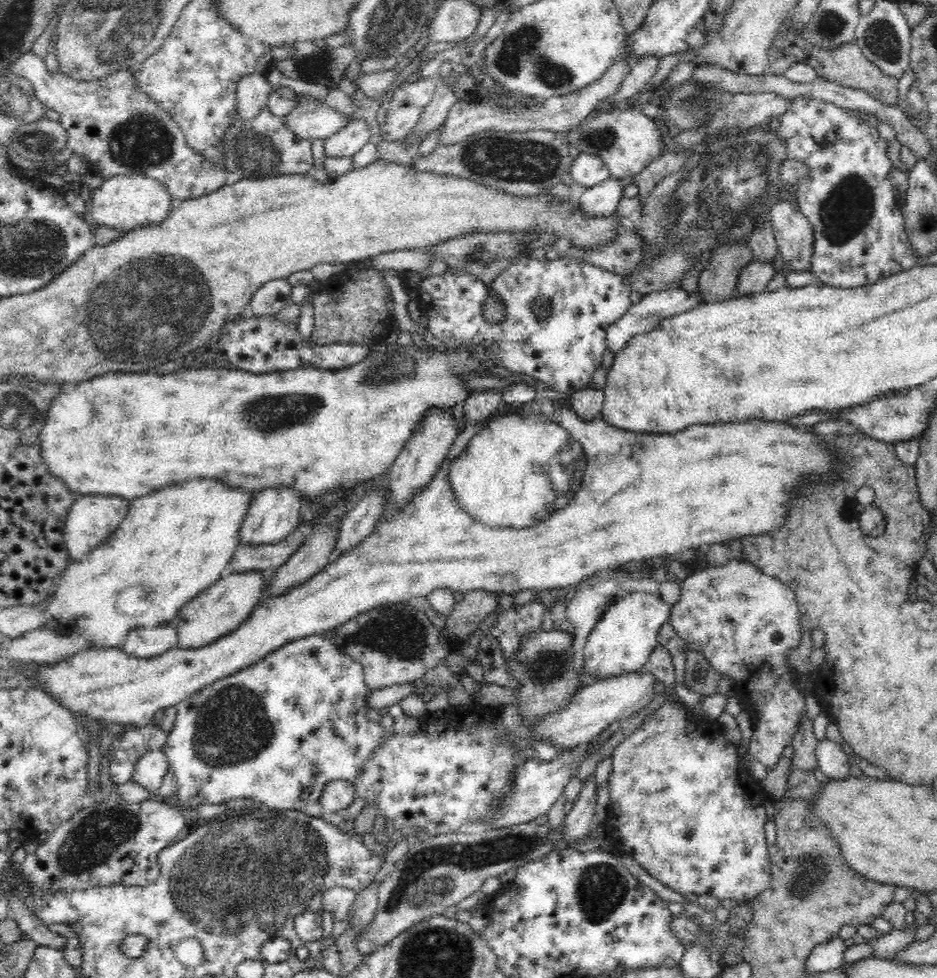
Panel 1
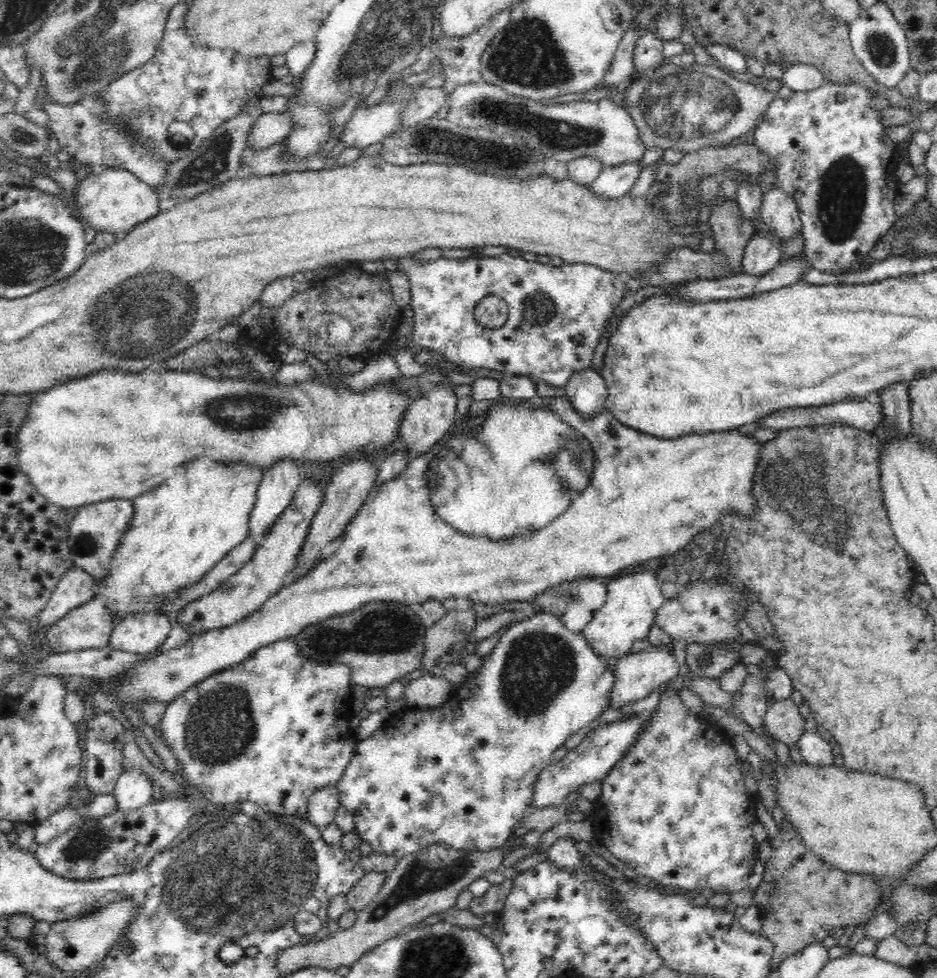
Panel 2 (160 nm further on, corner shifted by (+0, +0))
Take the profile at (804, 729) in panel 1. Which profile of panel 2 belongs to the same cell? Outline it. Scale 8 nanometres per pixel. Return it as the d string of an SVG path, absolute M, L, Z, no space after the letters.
M790 698L772 701L766 709L765 728L788 748L797 747L800 735L806 731L804 718L798 710L799 706Z

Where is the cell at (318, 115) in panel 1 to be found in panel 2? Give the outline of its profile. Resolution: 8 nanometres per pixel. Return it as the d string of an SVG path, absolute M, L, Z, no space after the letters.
M287 111L284 113L263 112L251 126L247 146L253 152L264 150L276 142L283 141L286 135L292 133L292 129L293 120Z

